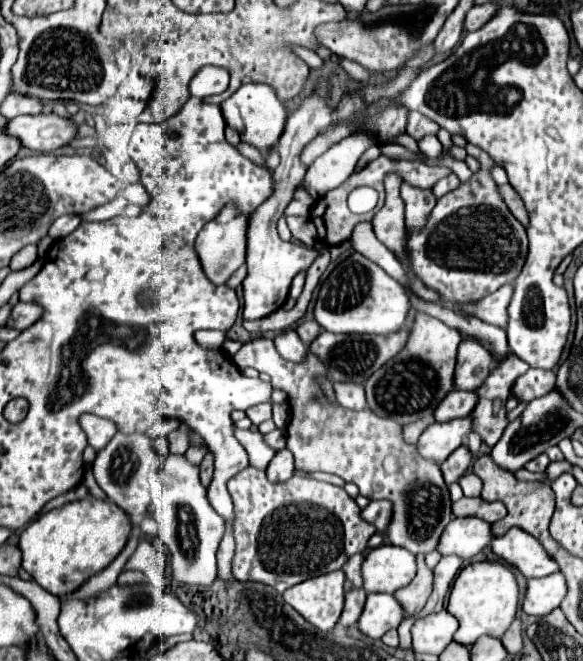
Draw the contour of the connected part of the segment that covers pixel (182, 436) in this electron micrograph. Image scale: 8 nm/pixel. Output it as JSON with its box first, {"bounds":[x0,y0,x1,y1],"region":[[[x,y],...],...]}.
{"bounds":[168,423,188,455],"region":[[[182,423],[178,431],[172,431],[168,435],[168,443],[170,443],[170,455],[184,455],[188,449],[188,427]]]}

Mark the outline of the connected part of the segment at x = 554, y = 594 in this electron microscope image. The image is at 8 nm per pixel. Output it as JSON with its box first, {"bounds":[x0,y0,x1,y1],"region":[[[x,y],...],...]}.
{"bounds":[524,573,566,617],"region":[[[552,573],[542,579],[528,579],[528,591],[524,597],[524,613],[544,617],[554,611],[566,597],[566,579],[562,573]]]}

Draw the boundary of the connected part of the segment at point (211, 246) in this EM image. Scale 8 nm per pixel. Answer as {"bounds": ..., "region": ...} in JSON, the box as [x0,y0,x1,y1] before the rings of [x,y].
{"bounds":[196,203,248,285],"region":[[[228,203],[226,207],[222,207],[222,211],[204,225],[204,229],[200,231],[198,239],[196,239],[196,251],[202,263],[202,269],[206,273],[206,277],[214,283],[214,285],[222,285],[230,279],[230,275],[246,263],[246,233],[248,233],[248,215],[244,215],[238,207],[238,203]]]}

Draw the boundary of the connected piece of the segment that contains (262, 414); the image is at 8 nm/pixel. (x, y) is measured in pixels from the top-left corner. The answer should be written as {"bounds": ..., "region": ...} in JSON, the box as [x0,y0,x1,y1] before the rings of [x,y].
{"bounds":[246,403,272,426],"region":[[[261,403],[246,411],[247,417],[256,426],[272,418],[272,404]]]}

